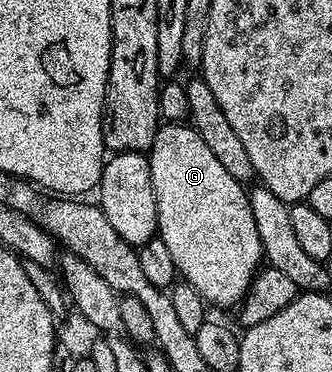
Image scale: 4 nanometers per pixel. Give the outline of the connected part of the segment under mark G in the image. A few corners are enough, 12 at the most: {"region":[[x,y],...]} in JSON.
{"region":[[188,123],[147,151],[157,232],[210,306],[263,265],[246,186]]}

